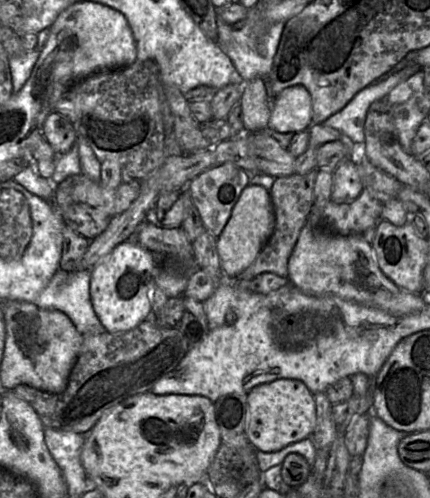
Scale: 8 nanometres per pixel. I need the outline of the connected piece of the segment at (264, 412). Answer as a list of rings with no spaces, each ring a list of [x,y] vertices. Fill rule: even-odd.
[[[280,379],[255,387],[247,393],[246,436],[261,452],[278,452],[310,438],[316,426],[315,395],[300,380]]]

